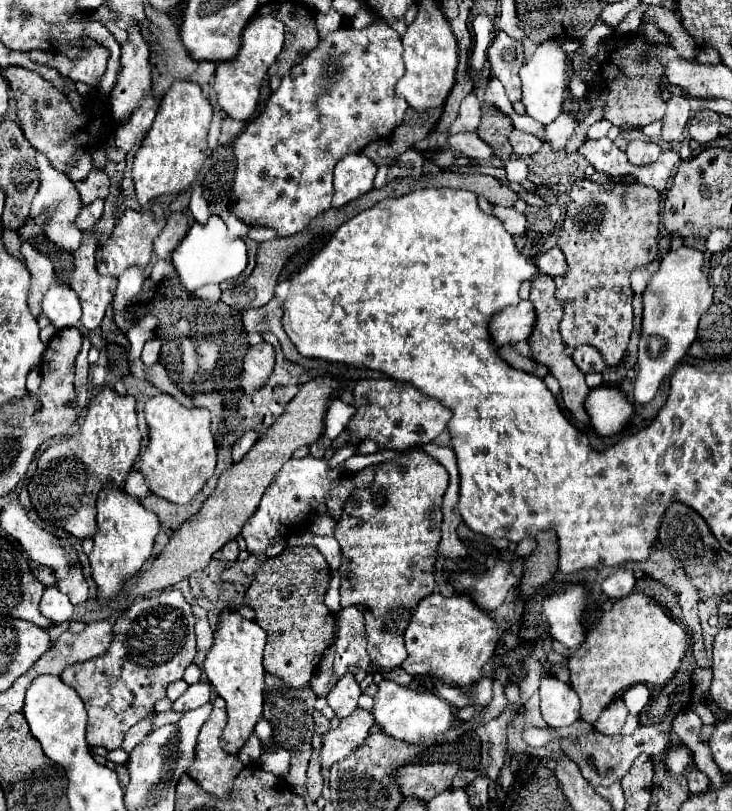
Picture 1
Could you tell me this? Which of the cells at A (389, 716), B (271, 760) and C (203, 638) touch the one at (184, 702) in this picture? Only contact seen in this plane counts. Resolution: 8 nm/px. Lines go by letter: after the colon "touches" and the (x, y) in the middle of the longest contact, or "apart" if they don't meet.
A: apart
B: apart
C: apart

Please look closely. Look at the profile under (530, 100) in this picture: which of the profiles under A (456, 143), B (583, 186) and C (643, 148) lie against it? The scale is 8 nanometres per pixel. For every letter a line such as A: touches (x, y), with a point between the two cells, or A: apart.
A: apart
B: apart
C: apart

